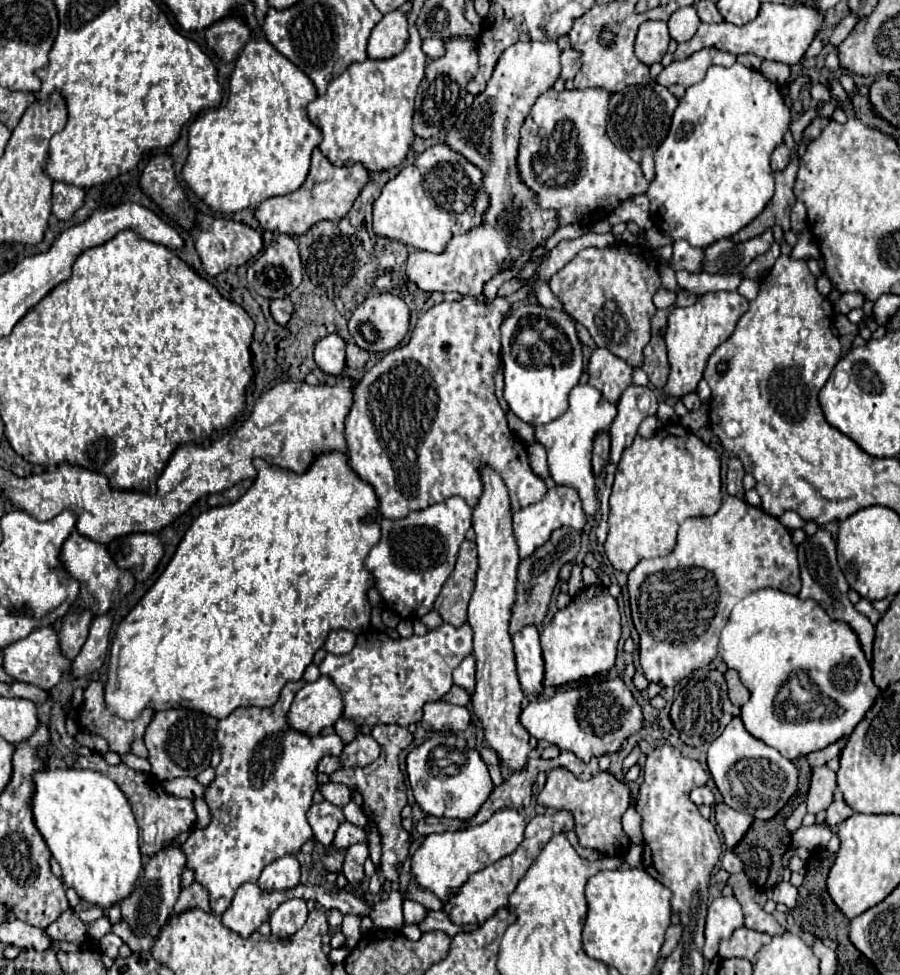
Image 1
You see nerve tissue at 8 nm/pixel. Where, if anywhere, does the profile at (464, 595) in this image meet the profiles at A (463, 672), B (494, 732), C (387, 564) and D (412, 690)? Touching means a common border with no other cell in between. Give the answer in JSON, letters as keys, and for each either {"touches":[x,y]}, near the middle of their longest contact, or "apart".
{"A":"apart","B":{"touches":[474,578]},"C":{"touches":[449,574]},"D":{"touches":[454,625]}}

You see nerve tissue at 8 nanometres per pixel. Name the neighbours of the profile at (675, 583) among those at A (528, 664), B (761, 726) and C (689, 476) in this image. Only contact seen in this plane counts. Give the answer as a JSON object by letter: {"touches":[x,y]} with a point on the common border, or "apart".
{"A":"apart","B":{"touches":[742,599]},"C":{"touches":[676,536]}}

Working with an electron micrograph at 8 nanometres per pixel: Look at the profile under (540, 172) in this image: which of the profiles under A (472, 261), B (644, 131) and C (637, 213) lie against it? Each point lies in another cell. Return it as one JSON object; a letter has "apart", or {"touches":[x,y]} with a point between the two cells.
{"A":{"touches":[519,170]},"B":{"touches":[622,149]},"C":{"touches":[624,201]}}

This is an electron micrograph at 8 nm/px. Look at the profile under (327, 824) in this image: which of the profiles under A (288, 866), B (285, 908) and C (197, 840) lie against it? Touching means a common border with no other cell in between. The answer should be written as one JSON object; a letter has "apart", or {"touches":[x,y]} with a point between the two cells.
{"A":"apart","B":"apart","C":{"touches":[309,823]}}

